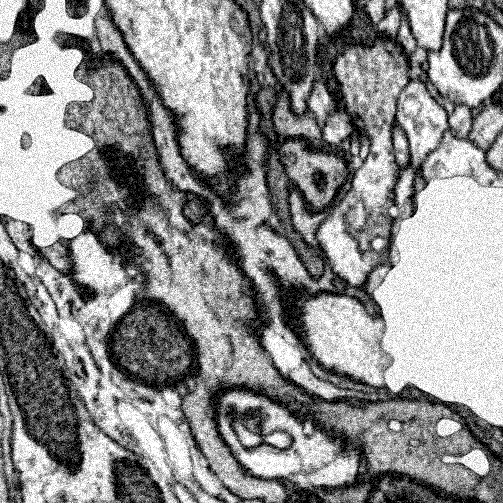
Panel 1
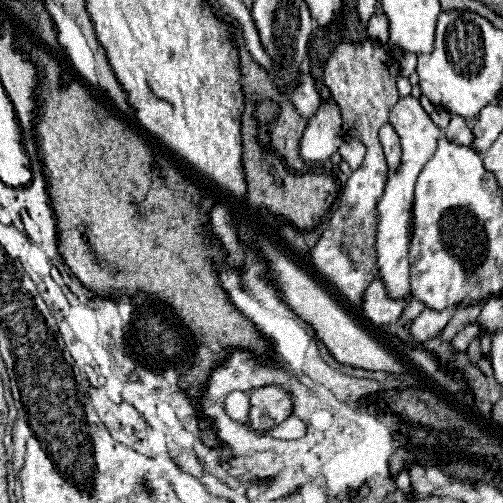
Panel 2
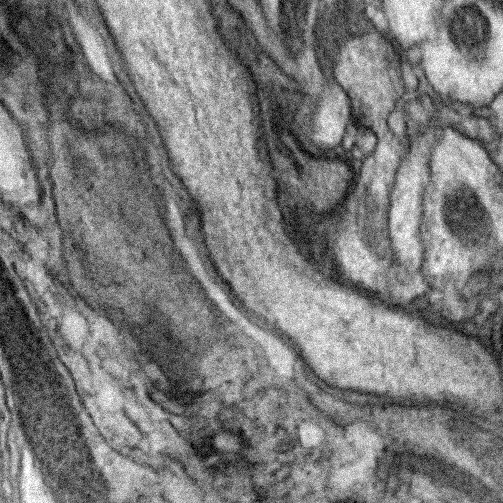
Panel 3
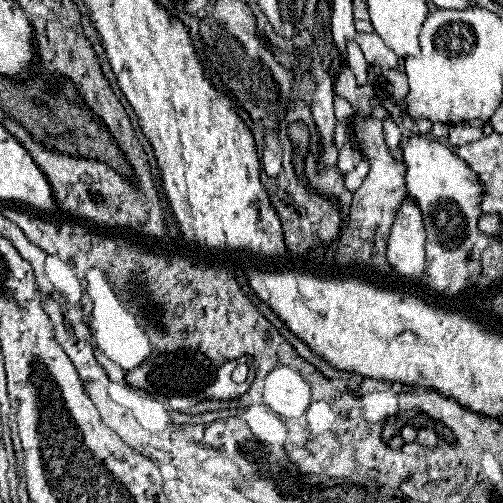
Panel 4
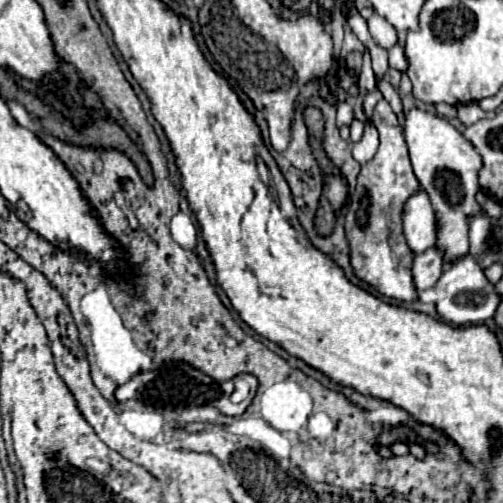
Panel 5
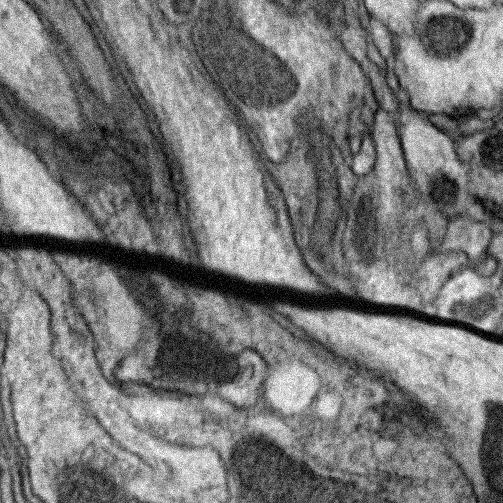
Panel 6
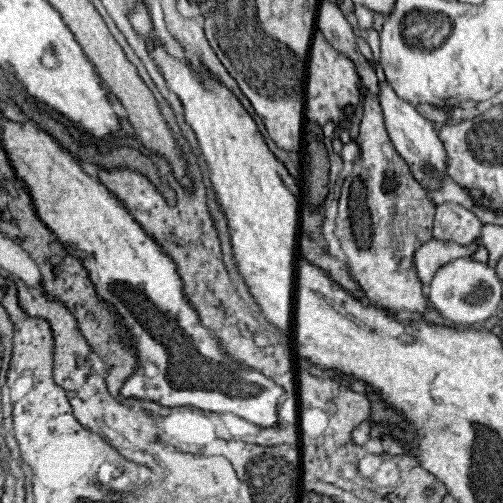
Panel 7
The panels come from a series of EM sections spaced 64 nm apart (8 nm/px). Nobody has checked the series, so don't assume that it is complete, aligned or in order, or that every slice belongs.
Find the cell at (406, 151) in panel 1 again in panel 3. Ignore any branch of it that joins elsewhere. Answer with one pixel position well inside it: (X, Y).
(397, 122)

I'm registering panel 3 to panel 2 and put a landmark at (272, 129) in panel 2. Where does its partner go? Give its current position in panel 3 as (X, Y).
(284, 114)

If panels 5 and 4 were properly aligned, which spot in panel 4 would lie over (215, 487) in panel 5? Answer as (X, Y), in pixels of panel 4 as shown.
(217, 479)

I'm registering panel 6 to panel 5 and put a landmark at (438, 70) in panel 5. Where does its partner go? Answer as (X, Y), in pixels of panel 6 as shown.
(436, 79)

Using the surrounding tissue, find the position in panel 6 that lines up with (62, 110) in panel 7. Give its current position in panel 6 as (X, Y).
(49, 124)

